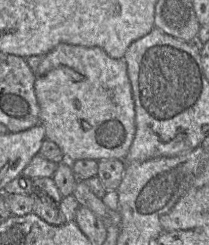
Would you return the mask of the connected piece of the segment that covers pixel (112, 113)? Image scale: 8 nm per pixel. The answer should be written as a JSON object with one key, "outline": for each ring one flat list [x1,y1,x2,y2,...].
{"outline":[[63,43,42,56,34,77,34,90,39,105,39,124,45,129,45,138,60,148,65,161,124,160,135,135,135,109,127,65,123,58,113,59,99,47]]}

